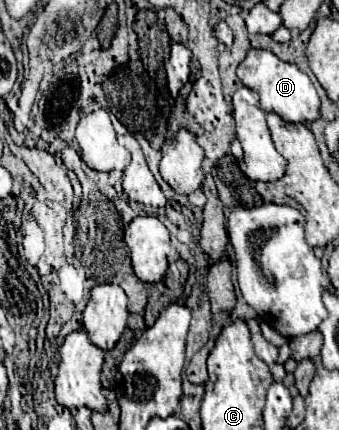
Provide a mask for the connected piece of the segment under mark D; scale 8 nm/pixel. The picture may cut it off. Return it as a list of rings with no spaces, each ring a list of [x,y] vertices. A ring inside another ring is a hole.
[[[251,49],[245,57],[245,61],[239,65],[237,75],[245,87],[259,93],[259,105],[263,111],[277,113],[281,119],[285,119],[289,123],[307,125],[307,123],[313,123],[313,119],[319,119],[321,99],[319,99],[311,79],[297,65],[281,61],[271,51]]]

